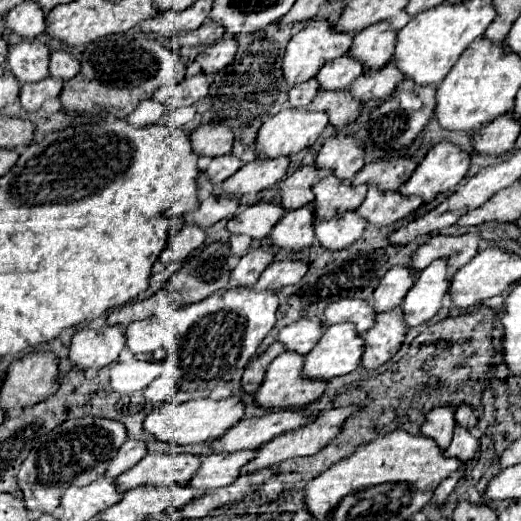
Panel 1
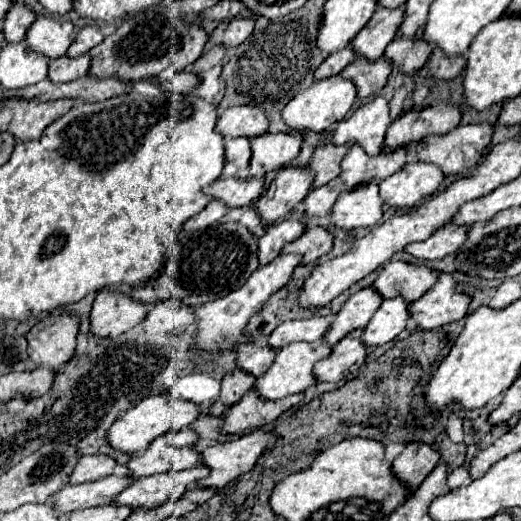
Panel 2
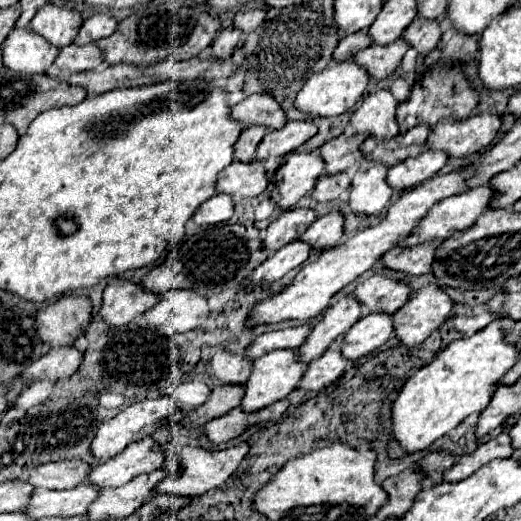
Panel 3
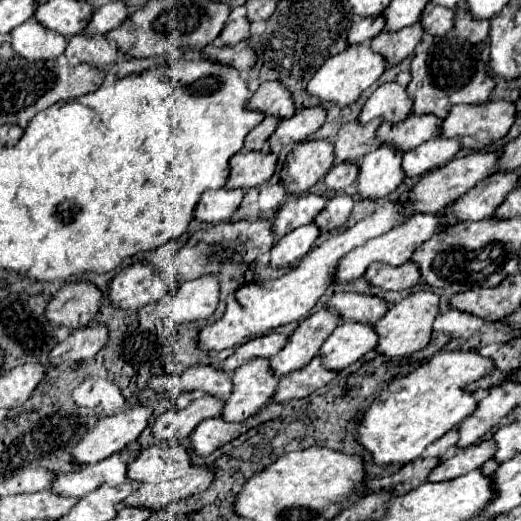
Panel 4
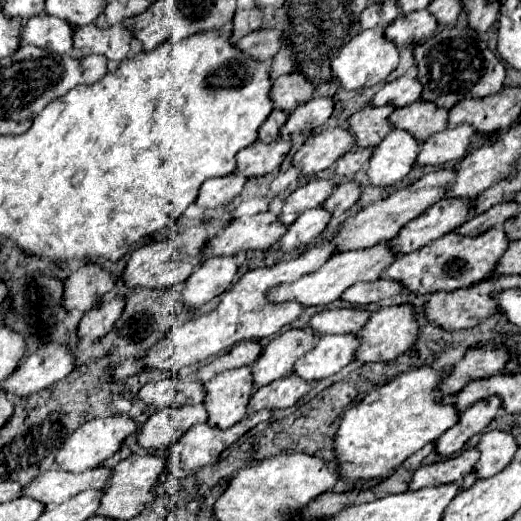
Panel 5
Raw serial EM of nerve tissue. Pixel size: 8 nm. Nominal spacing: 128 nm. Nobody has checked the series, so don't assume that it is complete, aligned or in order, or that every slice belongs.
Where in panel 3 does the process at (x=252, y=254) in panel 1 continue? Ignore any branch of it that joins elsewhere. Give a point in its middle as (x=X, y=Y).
(x=292, y=224)

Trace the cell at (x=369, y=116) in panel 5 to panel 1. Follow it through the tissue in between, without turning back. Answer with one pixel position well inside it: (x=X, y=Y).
(x=296, y=192)

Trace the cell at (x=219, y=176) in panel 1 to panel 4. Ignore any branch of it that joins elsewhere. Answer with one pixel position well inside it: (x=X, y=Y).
(x=268, y=127)

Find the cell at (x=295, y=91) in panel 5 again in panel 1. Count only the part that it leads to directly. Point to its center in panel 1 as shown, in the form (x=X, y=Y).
(x=211, y=140)

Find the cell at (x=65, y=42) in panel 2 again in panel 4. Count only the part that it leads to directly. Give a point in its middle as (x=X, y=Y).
(x=65, y=15)

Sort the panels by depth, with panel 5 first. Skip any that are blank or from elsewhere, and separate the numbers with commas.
5, 4, 3, 2, 1

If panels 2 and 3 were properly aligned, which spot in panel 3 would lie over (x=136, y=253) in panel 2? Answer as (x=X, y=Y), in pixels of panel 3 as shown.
(x=136, y=253)

